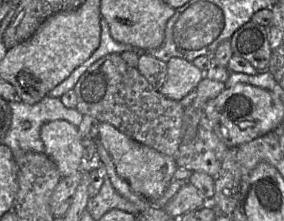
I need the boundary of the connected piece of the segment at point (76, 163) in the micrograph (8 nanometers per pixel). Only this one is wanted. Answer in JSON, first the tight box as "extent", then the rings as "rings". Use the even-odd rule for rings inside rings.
{"extent":[40,120,82,177],"rings":[[[66,120],[49,121],[42,125],[40,137],[44,144],[44,153],[55,162],[62,177],[80,169],[82,138],[78,127]]]}

